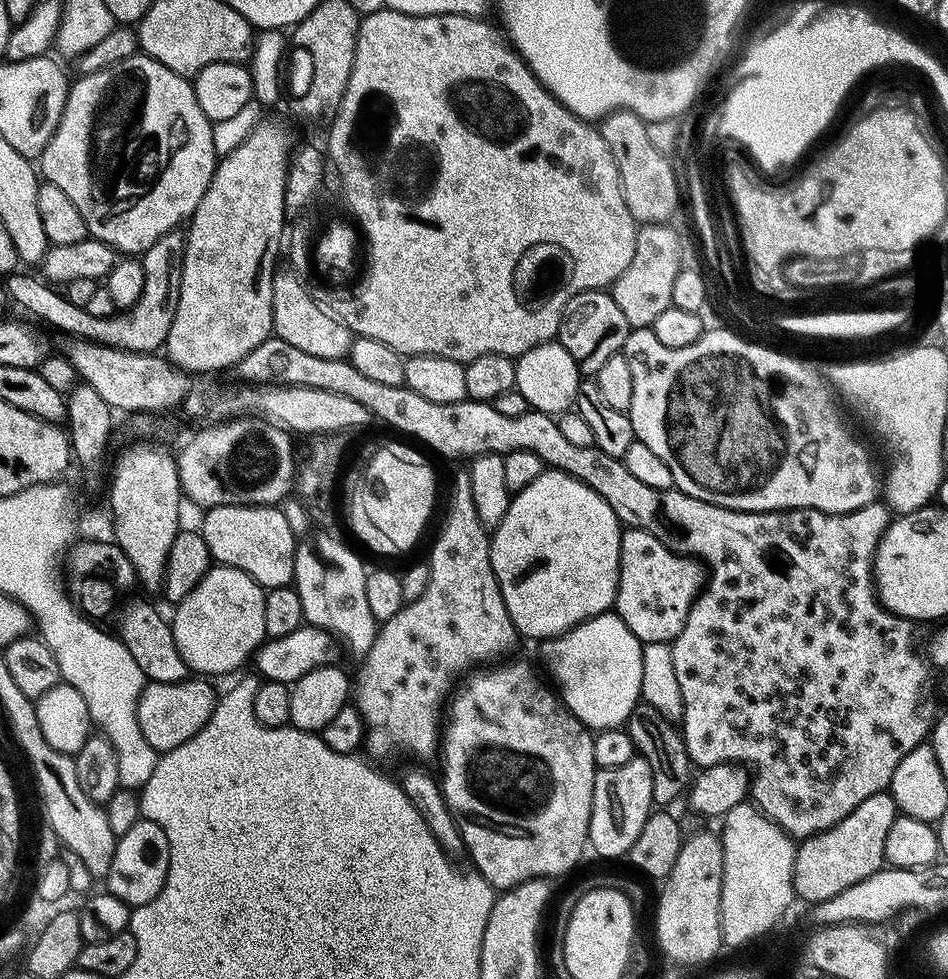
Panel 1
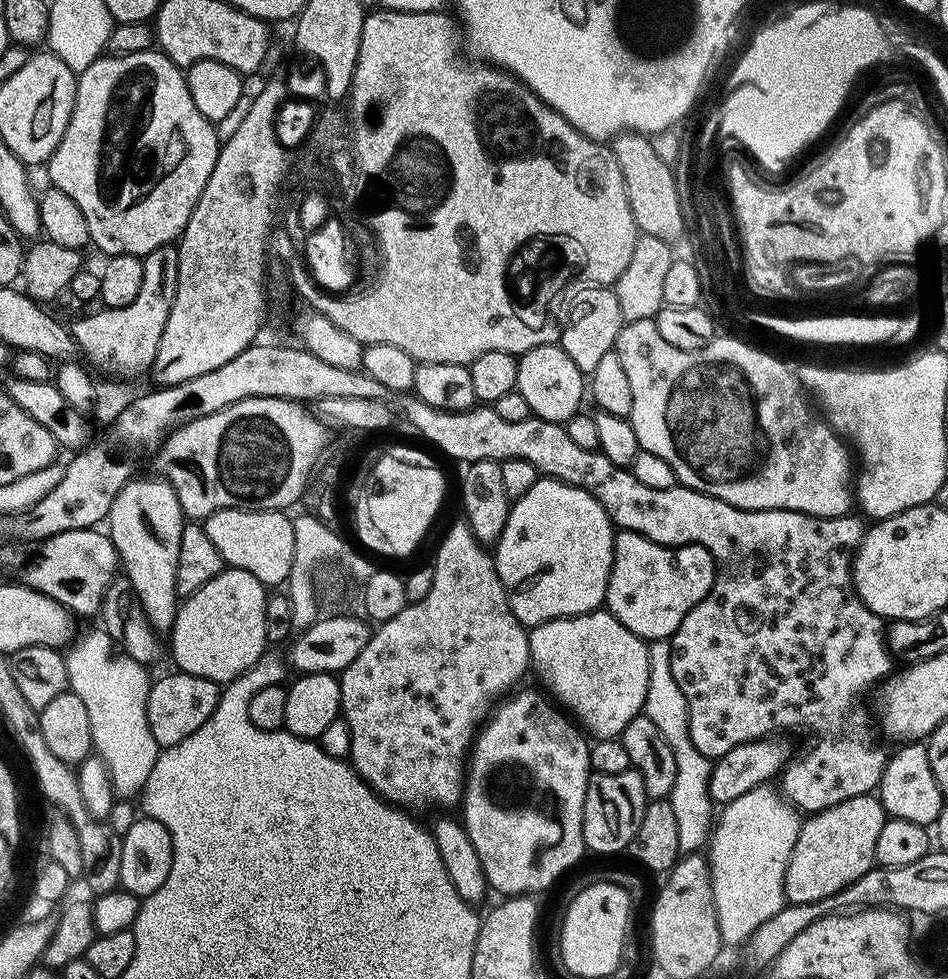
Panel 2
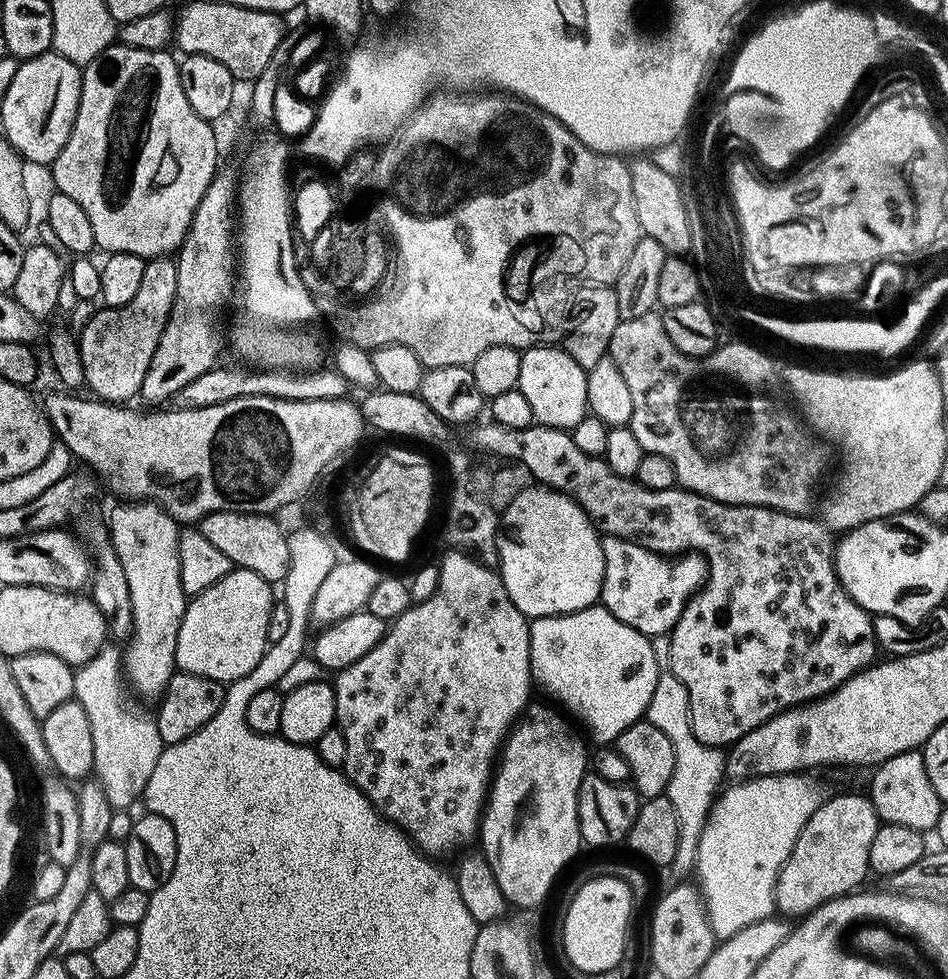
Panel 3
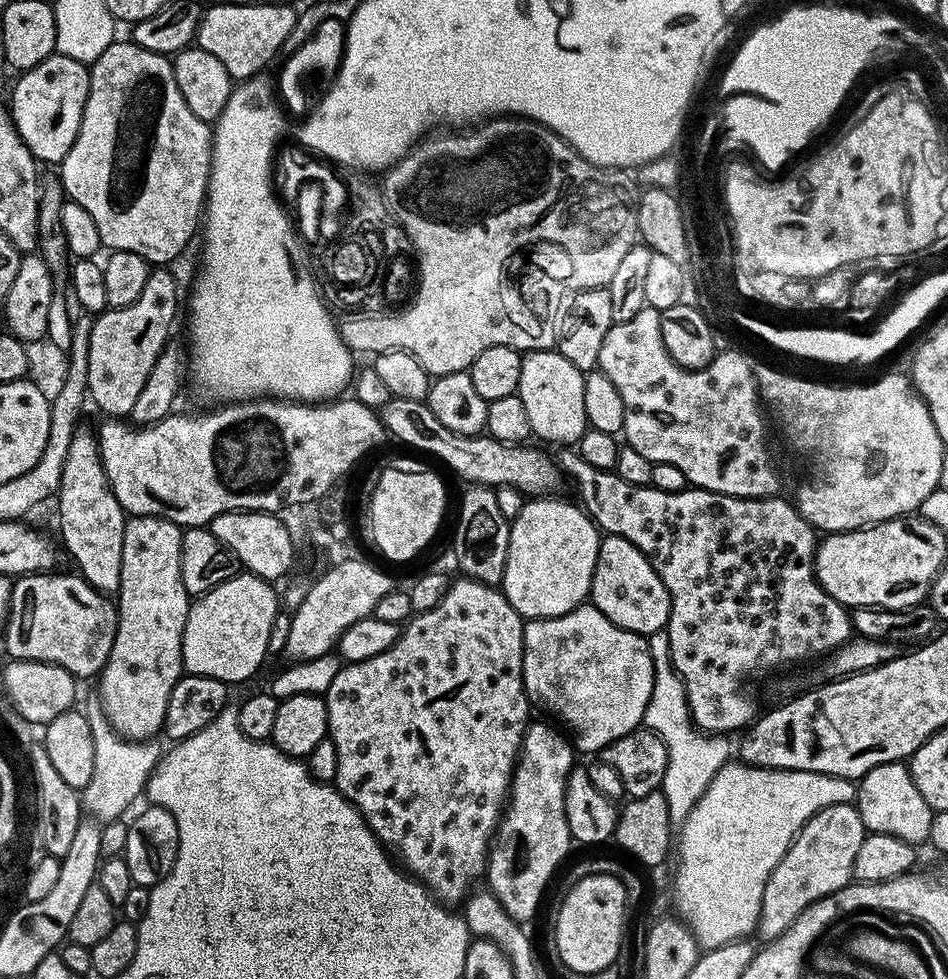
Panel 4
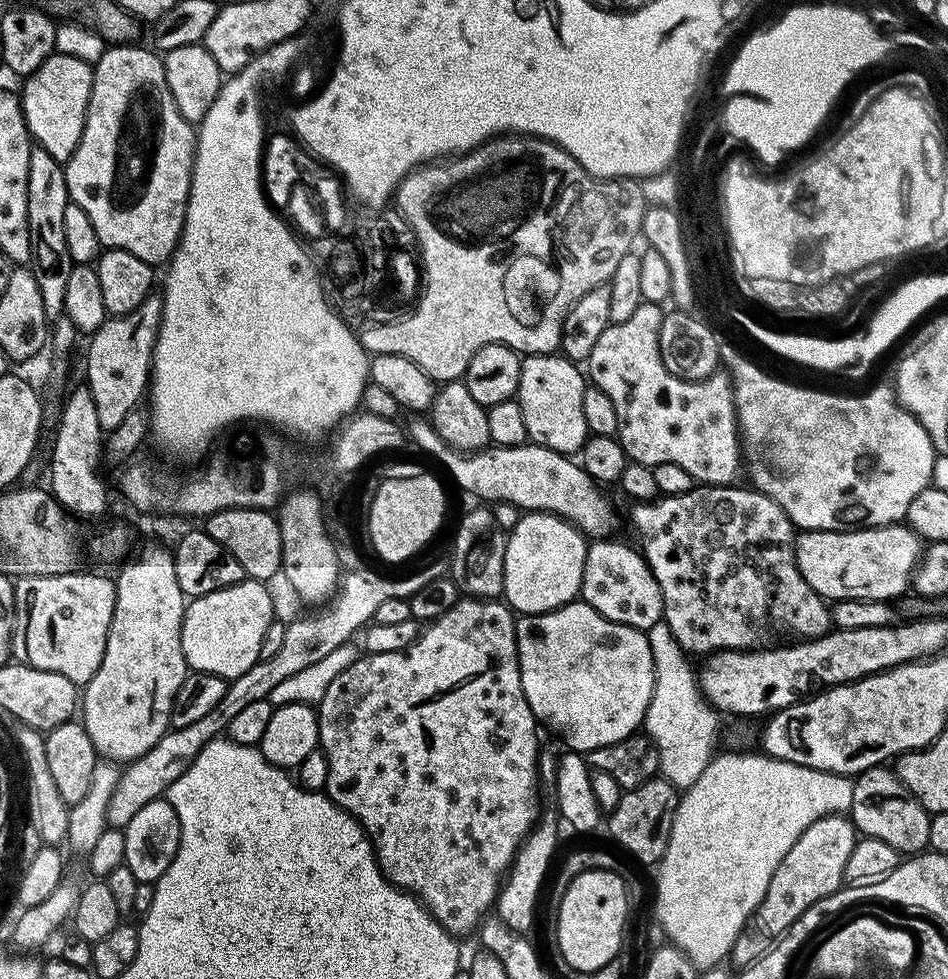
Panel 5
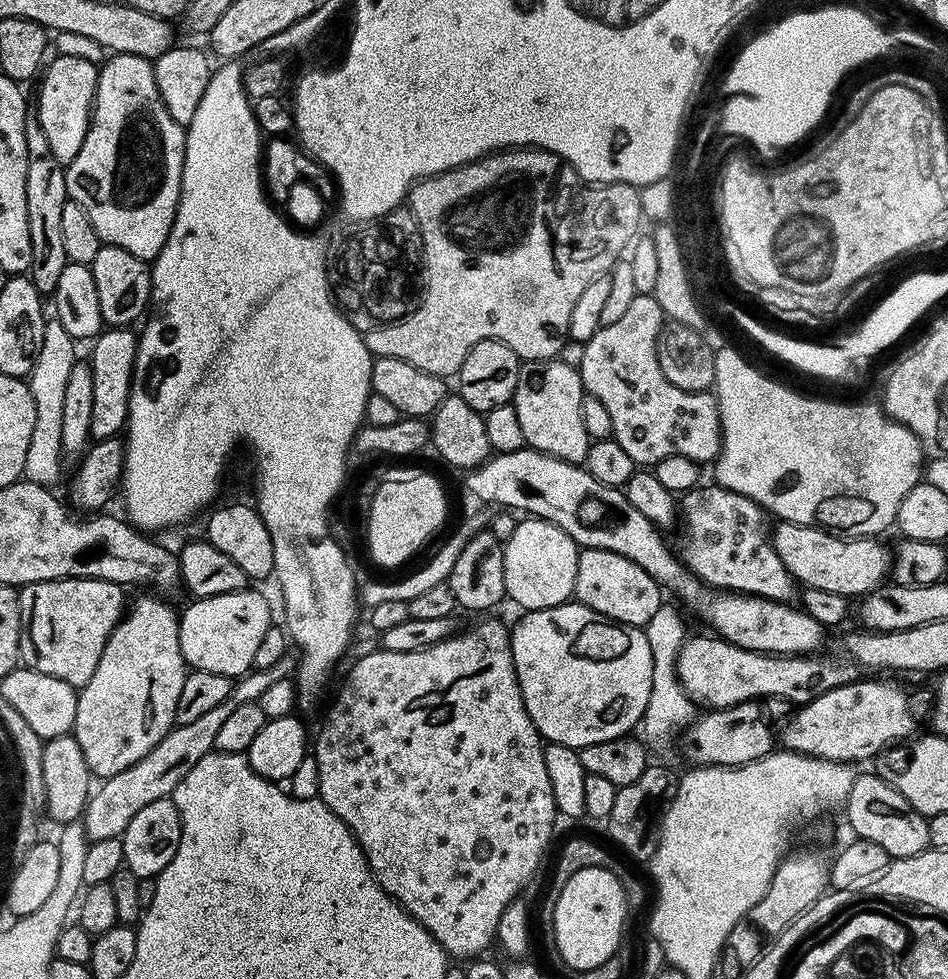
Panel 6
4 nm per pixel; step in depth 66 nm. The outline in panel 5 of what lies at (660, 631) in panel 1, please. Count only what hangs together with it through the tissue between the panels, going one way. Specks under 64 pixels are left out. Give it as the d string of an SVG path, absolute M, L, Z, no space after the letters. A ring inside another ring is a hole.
M608 538L597 539L588 546L580 587L583 603L598 610L598 614L602 614L612 624L625 624L631 628L647 630L662 620L662 590L648 566L648 561L635 547L632 549L628 544L604 539Z

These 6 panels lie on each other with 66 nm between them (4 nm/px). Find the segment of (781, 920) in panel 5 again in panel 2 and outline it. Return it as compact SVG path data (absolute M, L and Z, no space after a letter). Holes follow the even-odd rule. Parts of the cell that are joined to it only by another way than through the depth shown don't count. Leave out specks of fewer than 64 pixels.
M876 794L846 798L846 802L838 802L838 806L809 815L800 825L800 833L788 859L788 869L784 875L784 895L787 903L817 904L854 883L856 879L862 878L876 864L878 834L882 831L885 819L884 807L880 805L879 795Z

